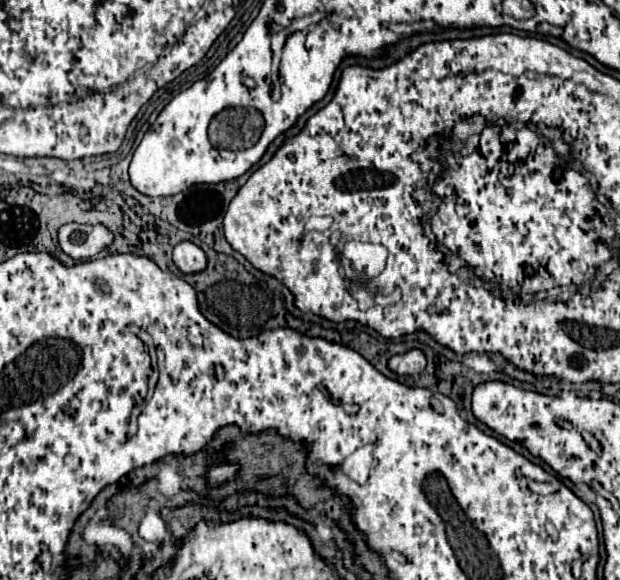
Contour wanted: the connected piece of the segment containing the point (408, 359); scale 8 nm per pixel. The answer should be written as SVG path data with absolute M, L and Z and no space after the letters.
M411 349L403 355L393 355L389 359L389 369L397 375L417 375L425 369L425 355L419 349Z

